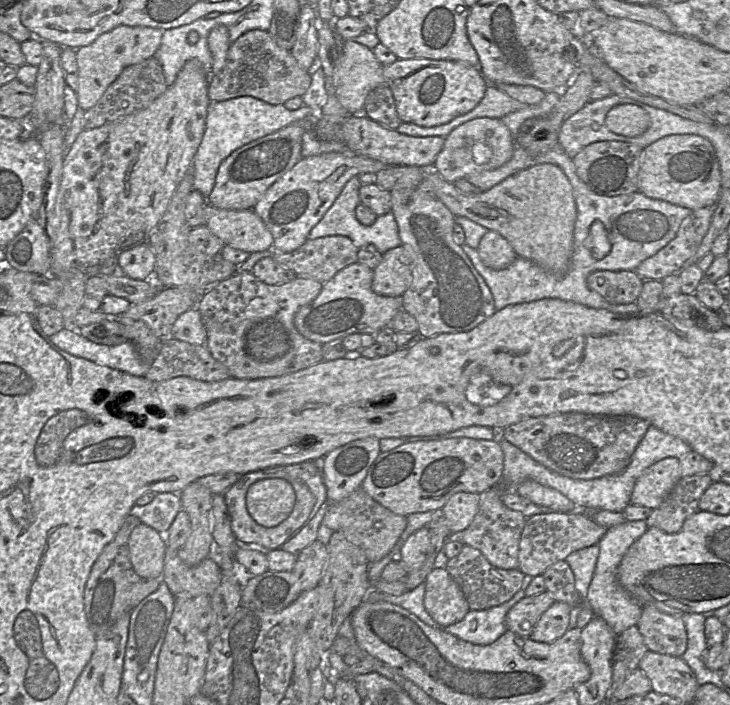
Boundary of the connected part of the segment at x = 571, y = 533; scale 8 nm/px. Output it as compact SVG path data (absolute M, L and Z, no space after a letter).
M553 512L526 518L518 549L518 569L524 575L537 576L554 563L565 560L572 552L596 545L607 528L594 522L585 512Z

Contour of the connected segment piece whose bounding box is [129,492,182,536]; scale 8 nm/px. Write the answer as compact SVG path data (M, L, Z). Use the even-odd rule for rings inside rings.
M157 493L146 505L134 504L129 515L165 536L178 512L182 509L179 493Z

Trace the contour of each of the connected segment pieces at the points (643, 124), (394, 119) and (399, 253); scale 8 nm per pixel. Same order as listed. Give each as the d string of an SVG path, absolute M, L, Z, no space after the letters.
M633 104L616 105L605 117L606 127L614 134L625 137L638 137L650 126L647 112Z
M387 85L379 86L368 94L364 111L369 119L391 130L396 130L402 123L396 111L392 91Z
M400 245L383 253L379 265L373 269L372 290L381 296L401 297L410 285L412 278L412 253Z

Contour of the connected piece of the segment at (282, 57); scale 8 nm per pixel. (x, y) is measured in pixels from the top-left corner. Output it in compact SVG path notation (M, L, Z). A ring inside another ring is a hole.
M250 30L234 41L226 63L217 74L211 74L208 85L210 101L224 101L251 96L279 105L294 97L302 97L311 84L311 74L300 68L289 50L279 47L268 31Z

